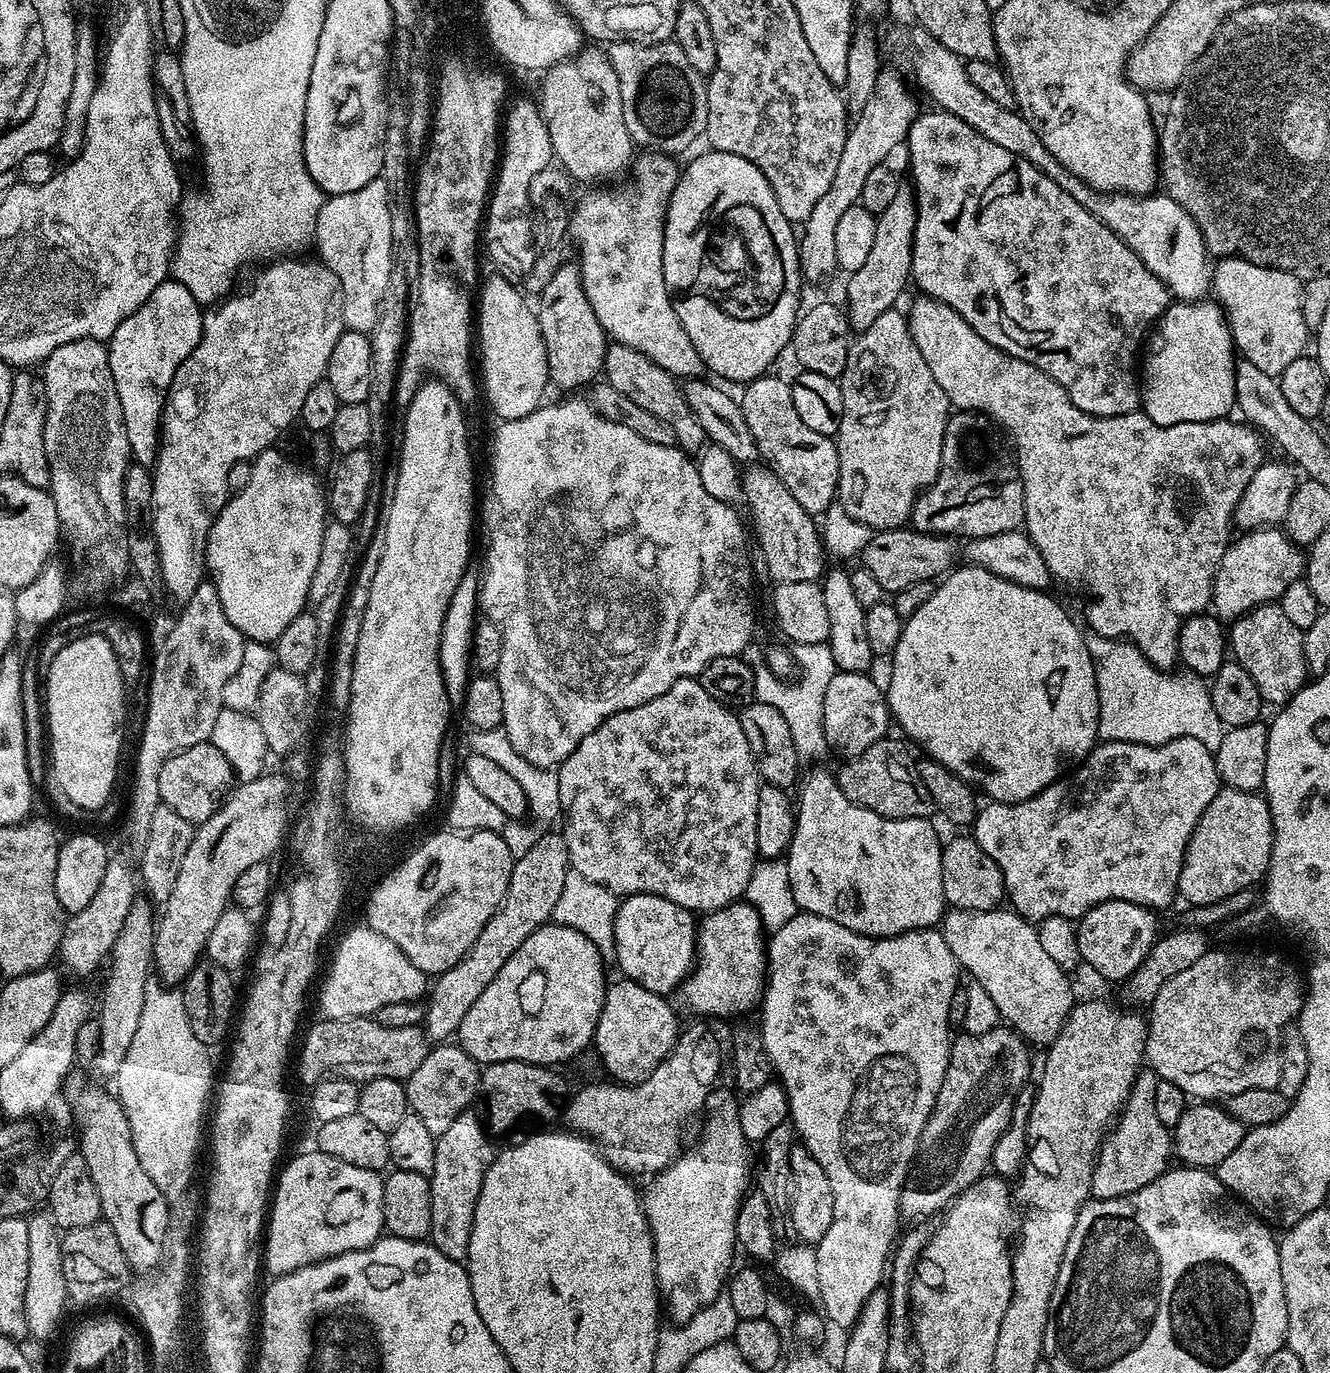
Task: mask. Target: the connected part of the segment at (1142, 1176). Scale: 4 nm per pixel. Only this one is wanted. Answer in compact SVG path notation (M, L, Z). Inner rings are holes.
M1141 1070L1137 1074L1128 1101L1100 1144L1096 1164L1092 1167L1091 1195L1095 1199L1122 1198L1126 1194L1134 1194L1168 1171L1174 1156L1174 1136L1166 1125L1158 1122L1158 1110L1154 1106L1157 1079L1156 1073L1151 1070Z

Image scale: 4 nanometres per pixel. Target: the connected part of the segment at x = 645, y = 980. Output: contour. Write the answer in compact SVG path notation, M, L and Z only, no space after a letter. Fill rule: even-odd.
M639 892L623 897L614 918L615 963L620 963L627 979L646 990L661 994L677 991L694 967L697 931L697 917L664 896Z

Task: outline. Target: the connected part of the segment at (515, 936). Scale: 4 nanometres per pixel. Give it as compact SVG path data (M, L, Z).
M541 833L535 845L512 865L510 882L503 902L486 922L470 951L450 970L437 975L428 992L424 1008L424 1029L431 1041L442 1042L455 1035L462 1019L478 1000L479 994L505 965L506 958L534 932L551 919L554 906L570 871L569 848L561 833Z

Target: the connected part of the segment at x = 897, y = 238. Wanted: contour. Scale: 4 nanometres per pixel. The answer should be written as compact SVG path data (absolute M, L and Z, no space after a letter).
M902 186L898 190L898 198L892 199L890 206L882 210L876 216L876 229L874 230L874 246L870 249L870 254L866 257L866 263L858 266L856 272L851 273L848 279L848 304L846 311L848 323L853 333L864 332L873 324L874 318L886 310L890 310L897 303L900 291L907 284L910 284L912 274L912 243L914 242L914 230L916 229L916 201L918 197L911 187Z

